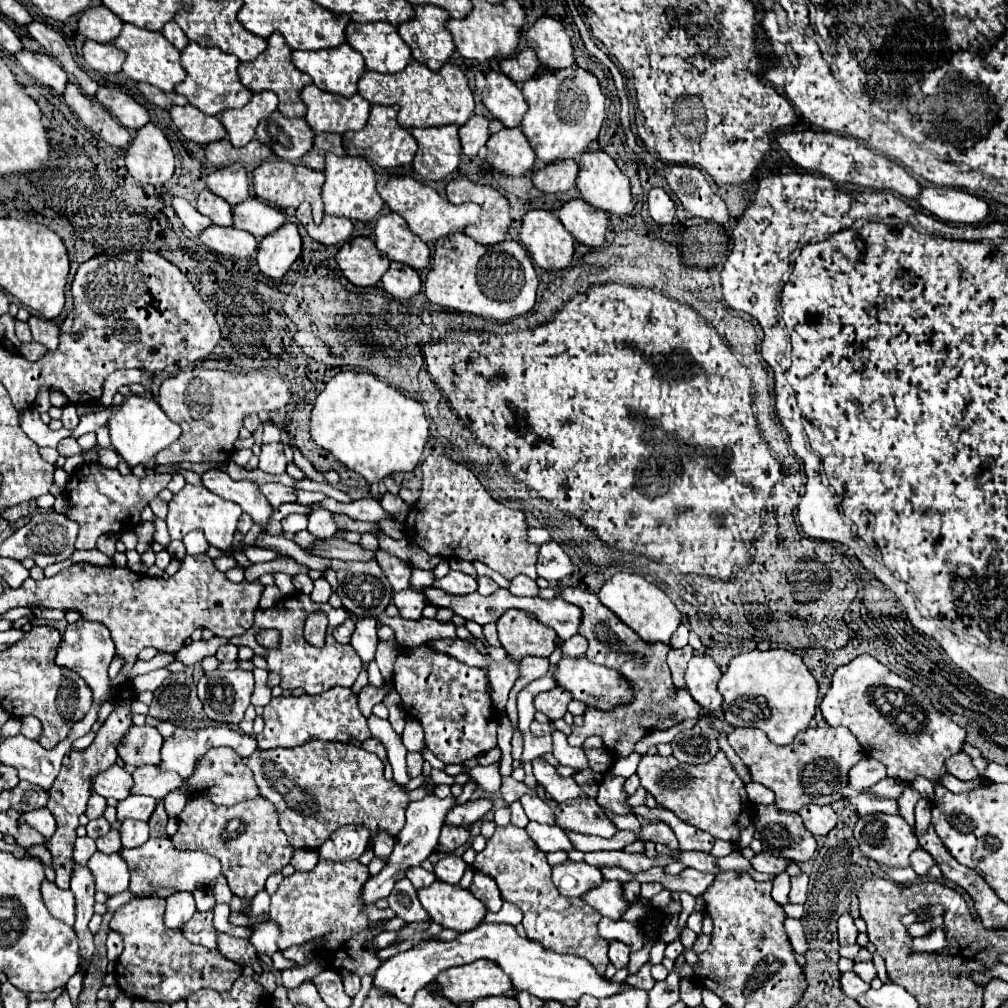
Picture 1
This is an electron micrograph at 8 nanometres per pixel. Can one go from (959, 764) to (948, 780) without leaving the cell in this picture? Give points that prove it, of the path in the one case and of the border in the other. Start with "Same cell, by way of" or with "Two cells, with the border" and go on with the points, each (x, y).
Two cells, with the border (948, 772), (951, 775), (957, 777), (957, 779), (962, 779), (966, 782), (973, 779), (978, 779), (981, 776)

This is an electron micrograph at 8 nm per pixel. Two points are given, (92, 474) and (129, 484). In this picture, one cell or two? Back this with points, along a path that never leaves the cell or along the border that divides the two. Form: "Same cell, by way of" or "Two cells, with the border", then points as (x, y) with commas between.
Same cell, by way of (107, 473)

